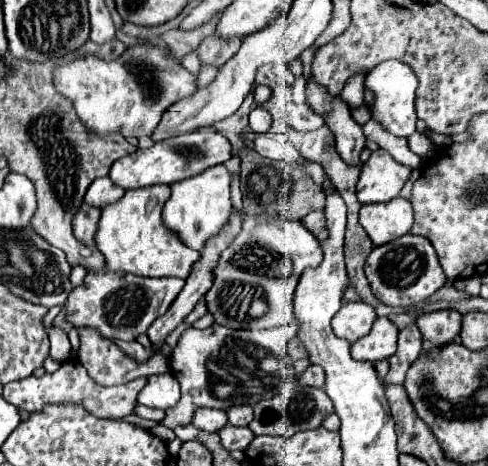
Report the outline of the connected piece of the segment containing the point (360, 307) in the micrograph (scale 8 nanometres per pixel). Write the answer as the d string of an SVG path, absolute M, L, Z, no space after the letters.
M349 302L333 318L333 332L347 342L355 342L361 336L369 334L375 322L375 310L365 302Z

